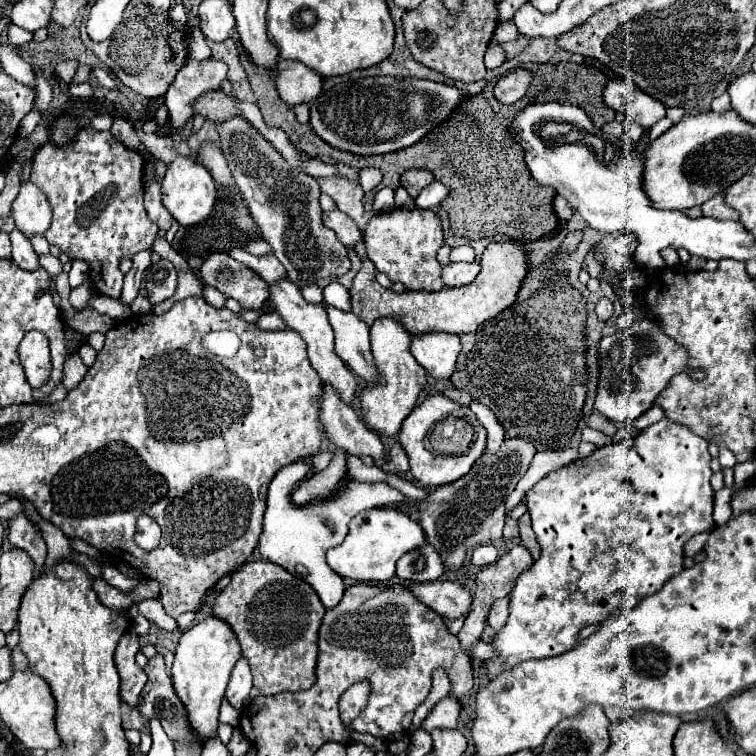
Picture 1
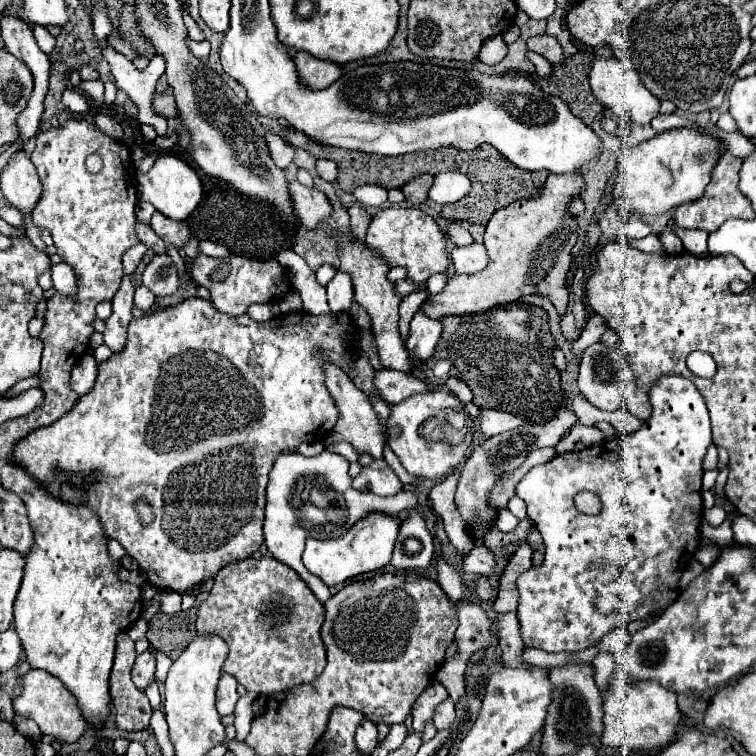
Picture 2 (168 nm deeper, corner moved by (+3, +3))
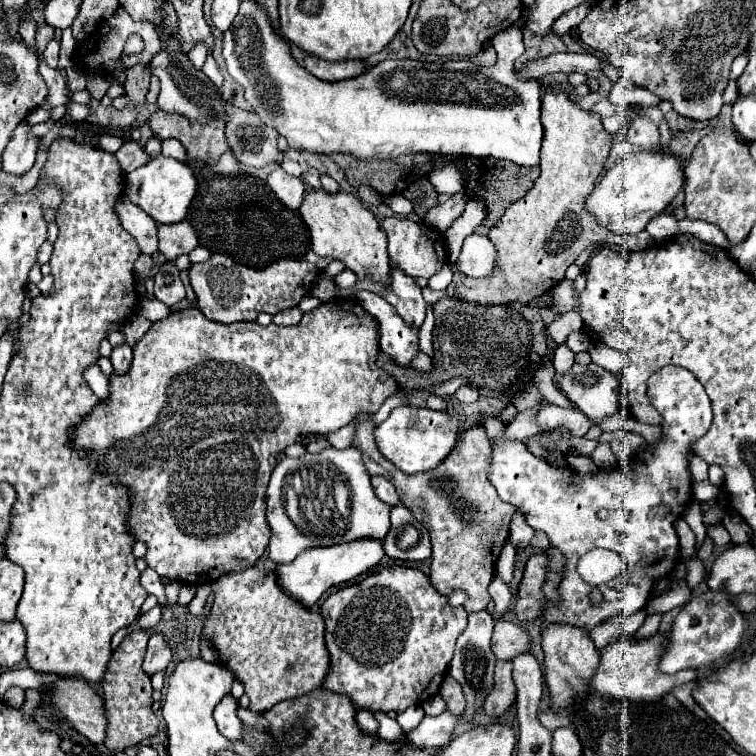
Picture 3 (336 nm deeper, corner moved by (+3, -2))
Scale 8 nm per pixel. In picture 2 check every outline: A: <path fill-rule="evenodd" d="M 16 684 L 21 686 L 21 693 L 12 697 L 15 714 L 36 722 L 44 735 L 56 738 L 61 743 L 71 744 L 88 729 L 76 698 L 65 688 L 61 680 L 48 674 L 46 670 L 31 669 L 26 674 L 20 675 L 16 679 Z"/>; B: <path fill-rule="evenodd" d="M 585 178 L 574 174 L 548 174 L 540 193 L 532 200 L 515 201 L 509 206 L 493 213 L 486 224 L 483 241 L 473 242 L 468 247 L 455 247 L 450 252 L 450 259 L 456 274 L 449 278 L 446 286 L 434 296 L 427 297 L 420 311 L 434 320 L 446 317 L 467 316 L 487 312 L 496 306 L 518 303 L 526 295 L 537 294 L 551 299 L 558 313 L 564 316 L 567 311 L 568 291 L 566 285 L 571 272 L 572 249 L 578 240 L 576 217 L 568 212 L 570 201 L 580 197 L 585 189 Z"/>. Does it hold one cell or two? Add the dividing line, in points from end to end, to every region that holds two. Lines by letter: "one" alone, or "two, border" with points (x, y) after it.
A: one
B: two, border (482, 242), (487, 252), (486, 265), (475, 273), (456, 274)

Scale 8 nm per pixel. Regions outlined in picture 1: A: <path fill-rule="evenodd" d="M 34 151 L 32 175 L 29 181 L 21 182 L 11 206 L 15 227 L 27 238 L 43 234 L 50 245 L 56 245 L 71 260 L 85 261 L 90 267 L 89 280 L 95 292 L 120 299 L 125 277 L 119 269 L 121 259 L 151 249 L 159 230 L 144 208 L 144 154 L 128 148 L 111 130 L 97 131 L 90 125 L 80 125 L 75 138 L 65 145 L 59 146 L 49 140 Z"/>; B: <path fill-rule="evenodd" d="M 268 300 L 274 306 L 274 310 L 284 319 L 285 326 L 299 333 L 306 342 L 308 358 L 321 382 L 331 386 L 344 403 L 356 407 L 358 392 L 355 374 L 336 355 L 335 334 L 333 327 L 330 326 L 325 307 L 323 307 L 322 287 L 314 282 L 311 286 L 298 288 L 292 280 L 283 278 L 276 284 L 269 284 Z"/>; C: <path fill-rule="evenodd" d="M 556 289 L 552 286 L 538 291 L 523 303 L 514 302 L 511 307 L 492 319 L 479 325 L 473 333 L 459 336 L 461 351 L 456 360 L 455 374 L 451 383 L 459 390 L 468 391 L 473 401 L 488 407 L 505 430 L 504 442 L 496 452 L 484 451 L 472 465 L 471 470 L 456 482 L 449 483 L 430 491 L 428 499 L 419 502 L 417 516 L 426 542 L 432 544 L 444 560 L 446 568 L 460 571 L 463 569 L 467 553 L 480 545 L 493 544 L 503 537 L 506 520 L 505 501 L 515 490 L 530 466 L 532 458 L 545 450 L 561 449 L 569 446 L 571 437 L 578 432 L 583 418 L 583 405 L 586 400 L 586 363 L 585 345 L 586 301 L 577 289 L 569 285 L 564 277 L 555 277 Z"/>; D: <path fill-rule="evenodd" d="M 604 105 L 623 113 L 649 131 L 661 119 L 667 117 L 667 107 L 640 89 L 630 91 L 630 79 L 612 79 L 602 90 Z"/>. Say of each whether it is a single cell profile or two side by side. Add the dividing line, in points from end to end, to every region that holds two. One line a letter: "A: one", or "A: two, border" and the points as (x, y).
A: two, border (29, 180), (45, 194), (51, 208), (50, 222), (43, 234)
B: two, border (300, 288), (299, 293), (306, 301), (322, 304)
C: two, border (505, 438), (516, 436), (527, 438), (538, 452)
D: one

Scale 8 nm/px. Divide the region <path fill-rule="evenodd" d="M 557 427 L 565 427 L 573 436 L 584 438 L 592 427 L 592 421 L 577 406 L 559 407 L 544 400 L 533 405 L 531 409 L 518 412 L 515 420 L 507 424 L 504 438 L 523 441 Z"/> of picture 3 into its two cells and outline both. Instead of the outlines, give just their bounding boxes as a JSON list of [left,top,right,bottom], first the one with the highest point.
[[504,401,547,441],[535,403,592,438]]

